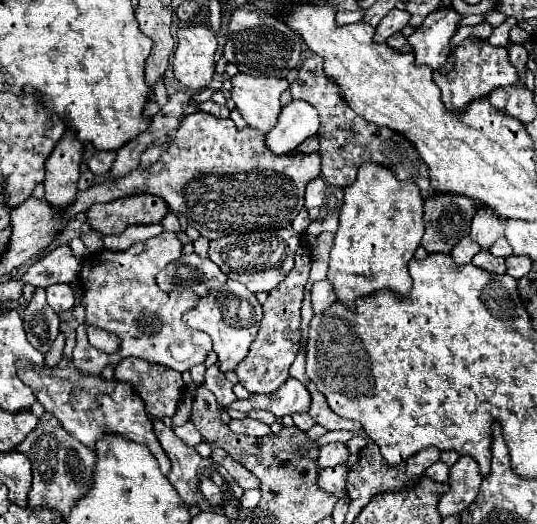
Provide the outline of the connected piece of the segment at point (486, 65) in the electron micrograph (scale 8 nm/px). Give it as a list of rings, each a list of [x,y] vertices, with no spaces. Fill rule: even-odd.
[[[464,39],[452,55],[456,59],[454,65],[444,73],[436,71],[434,75],[434,83],[442,91],[442,103],[452,111],[460,111],[464,105],[478,97],[488,97],[488,93],[496,87],[514,85],[518,81],[518,73],[510,63],[506,47],[494,47],[486,39]]]

